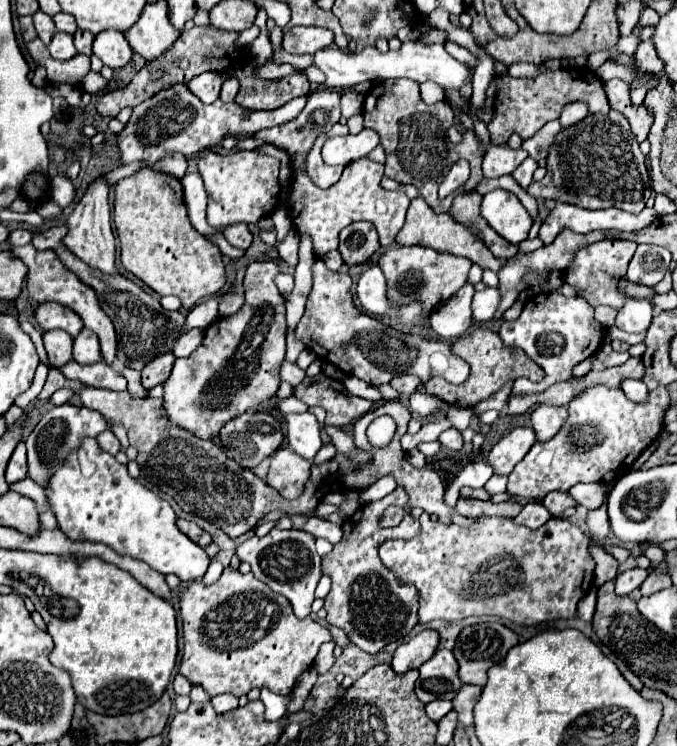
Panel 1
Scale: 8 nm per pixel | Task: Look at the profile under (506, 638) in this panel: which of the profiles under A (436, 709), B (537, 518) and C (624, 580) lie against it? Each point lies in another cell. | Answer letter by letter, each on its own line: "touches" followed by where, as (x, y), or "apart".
A: apart
B: apart
C: apart

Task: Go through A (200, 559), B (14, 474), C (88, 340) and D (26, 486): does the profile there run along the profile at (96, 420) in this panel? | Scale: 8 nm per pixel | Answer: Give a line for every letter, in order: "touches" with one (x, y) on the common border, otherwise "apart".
A: touches (67, 457)
B: touches (26, 457)
C: apart
D: touches (35, 482)

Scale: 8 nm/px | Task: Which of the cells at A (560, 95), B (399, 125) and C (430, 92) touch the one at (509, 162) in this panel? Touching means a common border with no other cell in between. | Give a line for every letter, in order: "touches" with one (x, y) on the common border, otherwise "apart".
A: touches (498, 144)
B: touches (481, 165)
C: apart

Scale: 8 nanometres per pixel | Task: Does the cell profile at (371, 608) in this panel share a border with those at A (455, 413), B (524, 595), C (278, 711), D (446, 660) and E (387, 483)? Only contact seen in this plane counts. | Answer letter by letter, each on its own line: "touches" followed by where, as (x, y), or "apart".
A: apart
B: touches (393, 572)
C: apart
D: apart
E: touches (380, 498)

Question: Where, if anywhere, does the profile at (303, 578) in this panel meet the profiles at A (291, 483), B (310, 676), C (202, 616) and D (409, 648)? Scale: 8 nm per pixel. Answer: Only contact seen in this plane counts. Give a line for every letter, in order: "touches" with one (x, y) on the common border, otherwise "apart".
A: apart
B: apart
C: touches (279, 594)
D: apart

